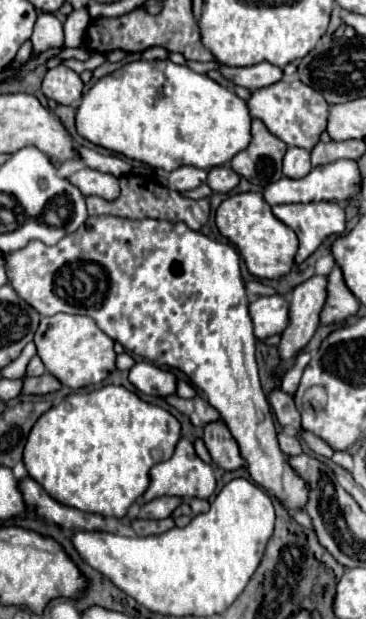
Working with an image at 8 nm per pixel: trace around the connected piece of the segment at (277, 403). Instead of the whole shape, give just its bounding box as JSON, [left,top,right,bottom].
[269,390,301,432]

